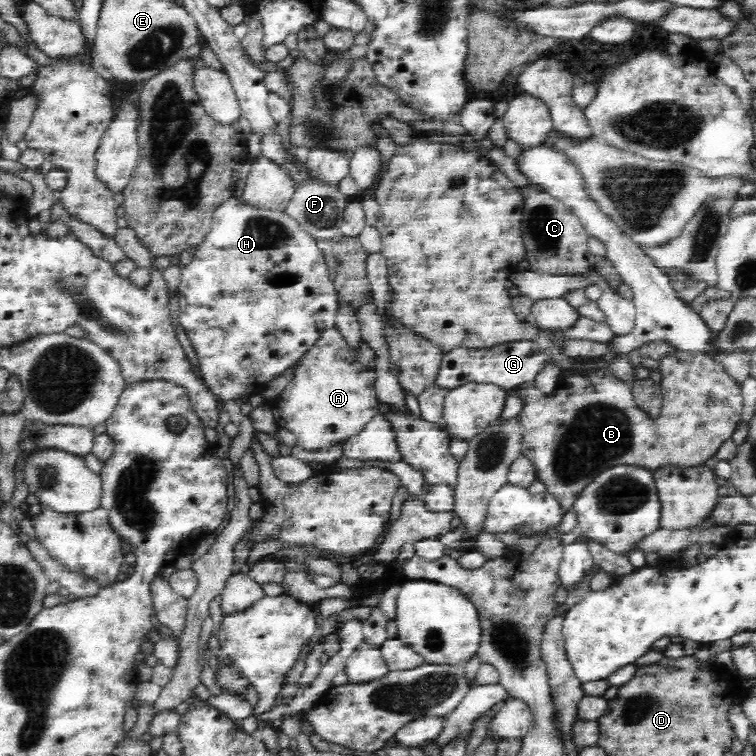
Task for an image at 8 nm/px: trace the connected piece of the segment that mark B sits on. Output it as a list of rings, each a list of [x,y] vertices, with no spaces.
[[[676,350],[672,352],[672,354],[660,358],[658,361],[660,362],[659,372],[662,375],[662,381],[660,382],[662,406],[660,406],[660,410],[658,410],[657,418],[650,418],[650,415],[646,414],[646,411],[640,410],[640,407],[635,403],[633,394],[631,393],[631,383],[617,379],[610,373],[610,369],[608,369],[607,366],[588,371],[581,375],[570,375],[568,378],[560,377],[554,392],[550,396],[546,396],[538,391],[538,388],[534,385],[534,381],[514,388],[516,392],[521,394],[521,398],[523,398],[524,401],[524,408],[517,416],[517,419],[520,421],[523,428],[521,436],[521,454],[532,461],[532,464],[536,469],[537,479],[545,485],[546,491],[550,492],[550,495],[554,495],[554,498],[558,500],[558,503],[560,503],[564,511],[571,510],[574,502],[578,499],[579,493],[581,493],[586,486],[589,486],[590,482],[592,482],[603,470],[608,470],[613,466],[618,465],[630,465],[644,467],[653,472],[657,468],[666,465],[684,468],[704,465],[706,460],[711,456],[714,456],[724,442],[732,436],[732,432],[734,432],[734,428],[738,426],[738,422],[740,422],[740,417],[742,416],[743,404],[741,385],[739,385],[731,376],[728,376],[721,361],[712,359],[712,357],[702,356],[702,353],[692,355],[692,353],[683,353]]]

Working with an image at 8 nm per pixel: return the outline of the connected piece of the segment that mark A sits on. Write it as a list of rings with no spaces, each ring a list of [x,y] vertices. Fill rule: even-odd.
[[[335,326],[323,330],[314,346],[306,354],[302,354],[293,366],[294,378],[276,398],[269,401],[269,405],[278,428],[286,428],[296,436],[296,446],[309,451],[343,445],[350,436],[358,434],[364,424],[370,422],[370,418],[380,412],[375,393],[377,376],[374,369],[356,361],[354,350]]]

